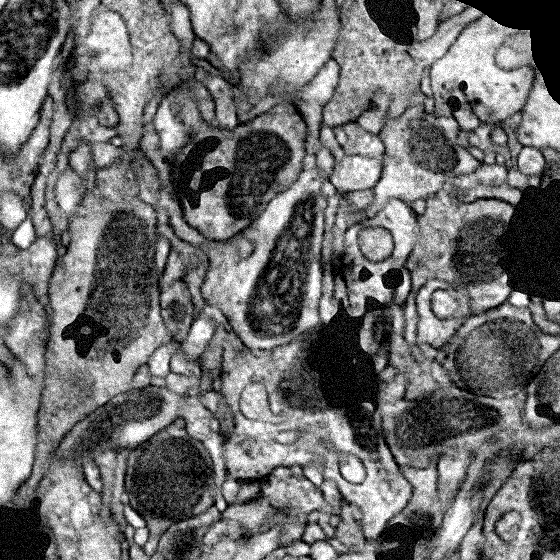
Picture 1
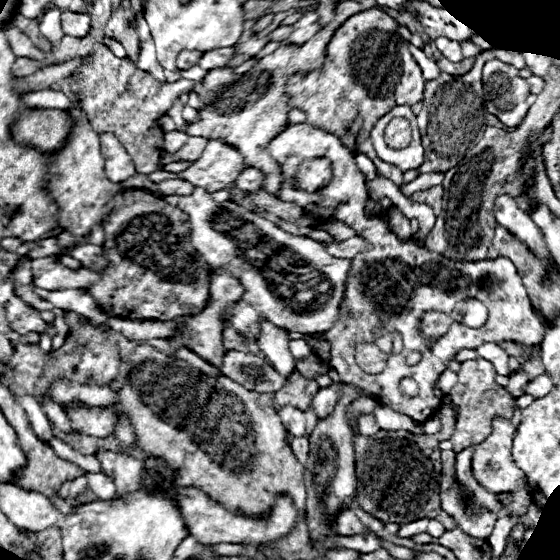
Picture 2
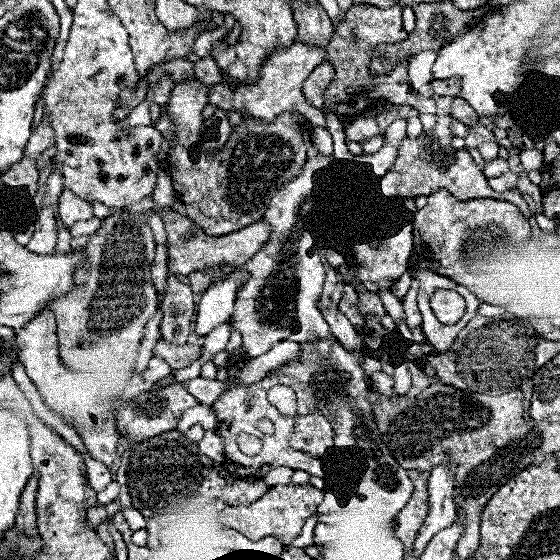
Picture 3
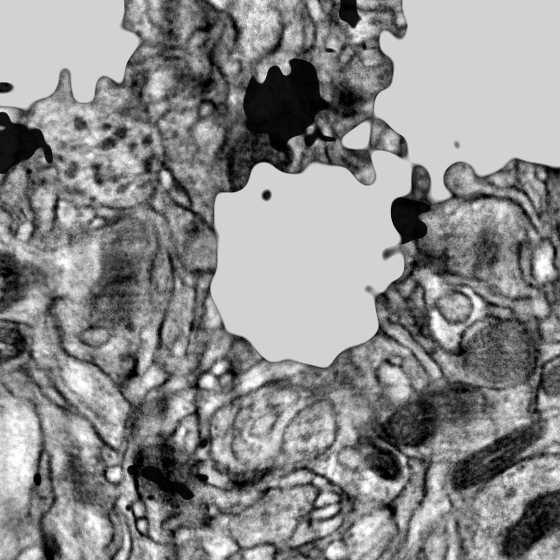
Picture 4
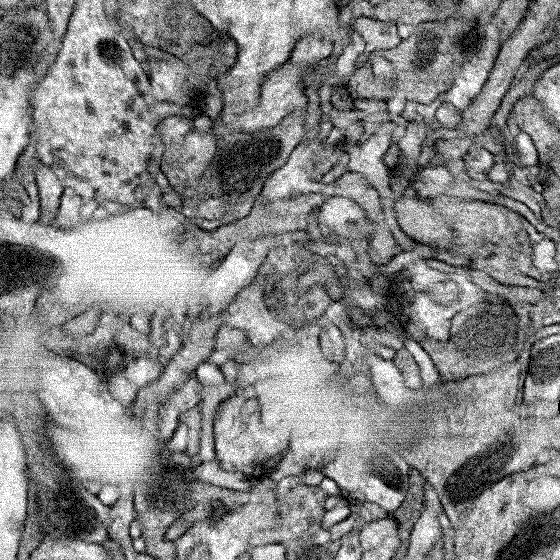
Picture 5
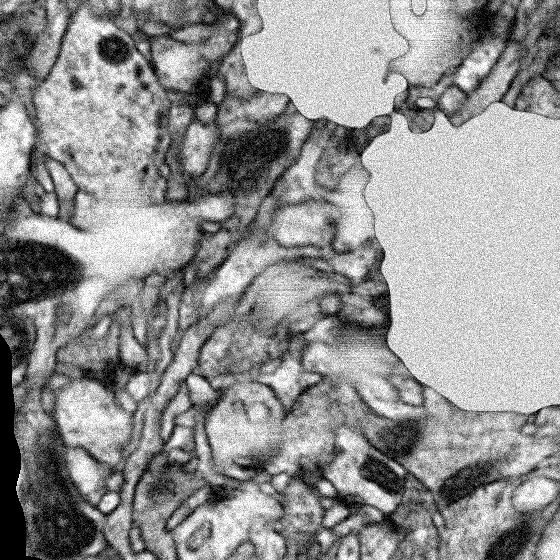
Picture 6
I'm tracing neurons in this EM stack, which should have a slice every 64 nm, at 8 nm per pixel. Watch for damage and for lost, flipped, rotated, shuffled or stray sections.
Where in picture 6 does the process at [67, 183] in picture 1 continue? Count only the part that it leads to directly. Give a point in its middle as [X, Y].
[88, 213]

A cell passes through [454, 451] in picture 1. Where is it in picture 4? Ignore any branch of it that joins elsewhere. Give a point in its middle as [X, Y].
[435, 505]

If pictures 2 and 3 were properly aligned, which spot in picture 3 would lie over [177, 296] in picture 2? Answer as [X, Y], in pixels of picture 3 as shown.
[215, 213]

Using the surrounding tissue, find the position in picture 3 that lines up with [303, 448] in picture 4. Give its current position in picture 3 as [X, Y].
[305, 450]

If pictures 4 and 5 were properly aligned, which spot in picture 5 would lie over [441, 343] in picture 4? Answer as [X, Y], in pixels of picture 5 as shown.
[431, 331]

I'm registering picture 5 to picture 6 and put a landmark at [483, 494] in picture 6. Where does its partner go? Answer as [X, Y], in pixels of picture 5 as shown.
[490, 494]

